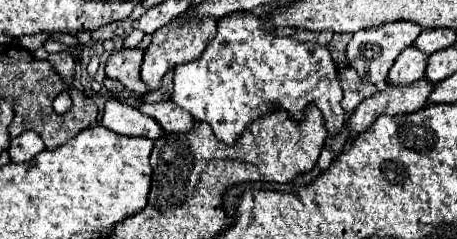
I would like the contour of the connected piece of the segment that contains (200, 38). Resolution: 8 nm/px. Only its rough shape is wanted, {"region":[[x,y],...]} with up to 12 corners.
{"region":[[217,20],[167,24],[145,50],[141,80],[161,86],[171,66],[197,60]]}

